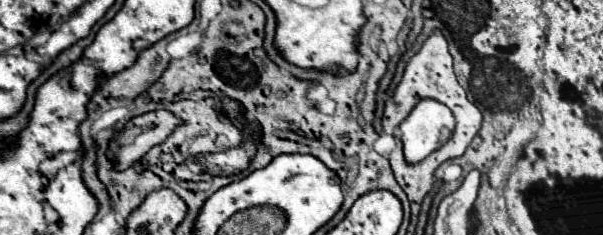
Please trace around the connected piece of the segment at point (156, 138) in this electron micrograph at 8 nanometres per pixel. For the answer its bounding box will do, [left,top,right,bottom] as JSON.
[120,111,178,161]

